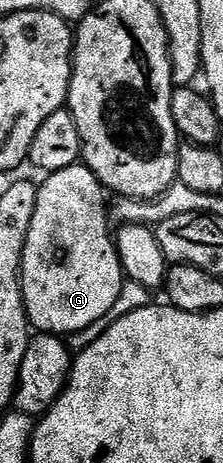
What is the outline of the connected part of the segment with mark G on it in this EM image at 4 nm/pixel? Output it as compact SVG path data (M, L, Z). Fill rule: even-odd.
M79 163L61 169L55 173L49 174L45 178L46 182L38 185L38 198L36 199L36 215L32 215L32 227L28 231L28 239L24 243L24 259L22 260L22 294L24 295L24 303L26 310L30 316L31 326L38 333L53 333L55 335L69 335L74 332L84 331L89 324L94 323L98 319L104 319L112 310L112 305L116 303L120 297L122 284L124 282L124 274L122 271L122 260L118 254L118 246L115 238L110 237L110 228L112 222L108 216L108 193L102 184L99 183L98 177L88 168L85 163Z

